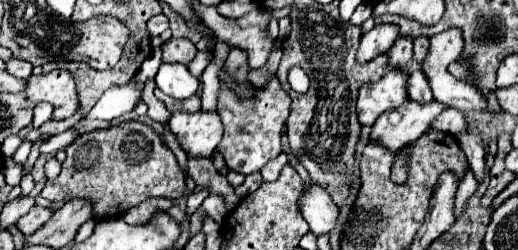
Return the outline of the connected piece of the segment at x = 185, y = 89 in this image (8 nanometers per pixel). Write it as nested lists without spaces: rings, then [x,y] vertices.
[[[161,64],[155,76],[157,88],[173,98],[189,98],[199,90],[199,80],[181,64]]]

